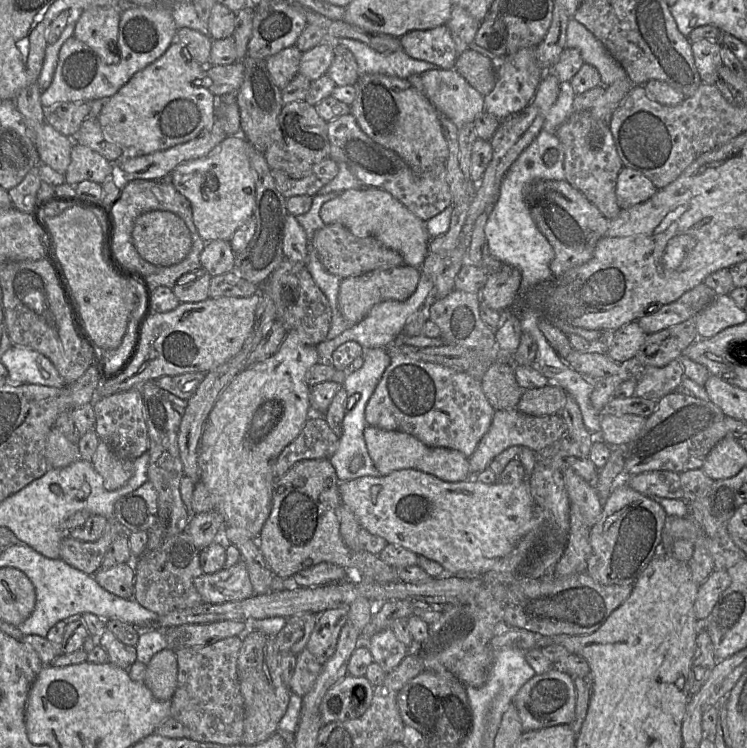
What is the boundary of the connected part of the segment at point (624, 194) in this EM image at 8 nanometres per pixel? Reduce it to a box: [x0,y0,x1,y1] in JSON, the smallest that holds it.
[616,167,657,210]

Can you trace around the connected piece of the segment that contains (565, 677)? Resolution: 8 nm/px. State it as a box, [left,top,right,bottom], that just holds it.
[513,666,576,731]

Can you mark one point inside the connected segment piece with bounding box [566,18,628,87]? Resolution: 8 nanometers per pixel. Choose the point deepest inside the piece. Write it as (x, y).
(593, 52)

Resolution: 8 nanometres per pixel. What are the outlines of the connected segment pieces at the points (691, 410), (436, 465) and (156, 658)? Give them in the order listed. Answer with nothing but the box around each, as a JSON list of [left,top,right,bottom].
[[623,388,726,477],[363,425,472,482],[144,649,177,701]]

